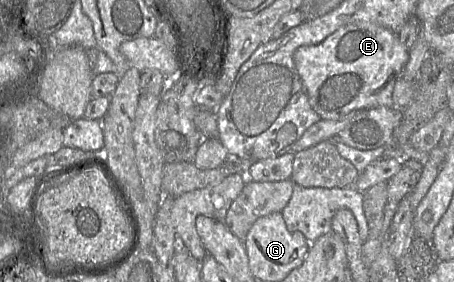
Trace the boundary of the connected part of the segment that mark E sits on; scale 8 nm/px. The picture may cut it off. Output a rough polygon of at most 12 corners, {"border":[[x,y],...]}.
{"border":[[340,27],[293,54],[323,120],[394,107],[398,33]]}

